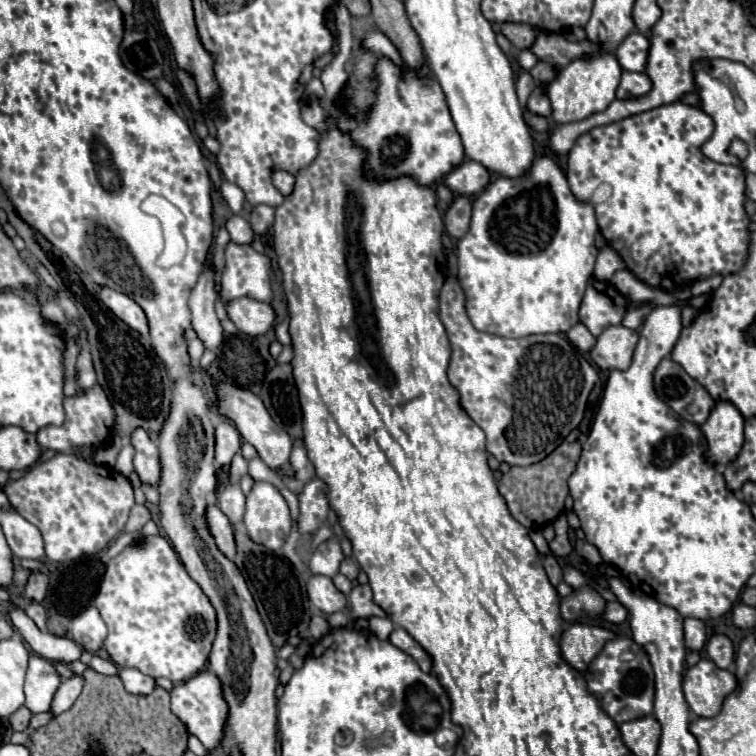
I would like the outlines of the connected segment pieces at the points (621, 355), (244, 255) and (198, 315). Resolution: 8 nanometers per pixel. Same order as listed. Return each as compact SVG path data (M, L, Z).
M610 325L600 335L590 351L590 359L604 371L628 369L634 349L638 345L638 333L622 325Z
M230 241L224 259L226 263L220 281L220 299L224 305L238 297L262 302L274 299L272 265L268 255L256 253L252 245L236 245Z
M206 265L200 273L200 279L190 295L190 313L192 313L192 327L196 329L198 337L204 341L206 349L218 349L224 341L222 325L216 317L214 303L216 303L216 271L214 265Z

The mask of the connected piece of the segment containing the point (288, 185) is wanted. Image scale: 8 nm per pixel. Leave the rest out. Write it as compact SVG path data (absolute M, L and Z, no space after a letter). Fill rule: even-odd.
M274 171L272 179L274 179L274 185L280 189L280 193L282 193L284 197L288 197L288 195L294 191L294 177L292 177L290 173Z

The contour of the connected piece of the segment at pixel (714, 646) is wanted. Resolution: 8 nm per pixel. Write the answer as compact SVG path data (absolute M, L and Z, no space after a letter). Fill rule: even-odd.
M714 635L706 645L708 657L716 663L718 669L730 669L734 663L734 647L728 637Z

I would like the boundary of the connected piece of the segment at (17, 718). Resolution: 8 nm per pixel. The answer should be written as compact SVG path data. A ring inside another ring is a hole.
M22 705L16 713L12 713L12 715L10 715L10 723L12 723L14 731L26 731L26 727L28 727L30 719L32 719L32 713L30 713L24 705Z

